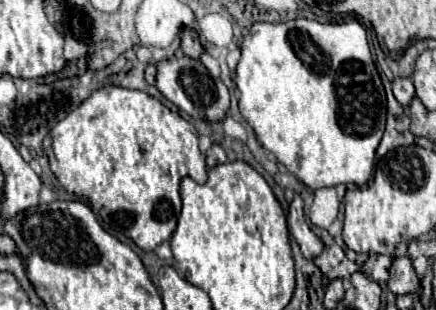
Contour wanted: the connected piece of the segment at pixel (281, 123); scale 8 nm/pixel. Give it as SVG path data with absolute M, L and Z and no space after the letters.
M290 20L290 22L280 22L280 24L268 24L268 22L258 22L254 26L250 26L248 34L242 40L242 58L238 62L236 68L236 86L240 90L240 112L246 118L246 122L254 128L254 134L258 138L258 142L276 156L276 160L280 164L284 164L284 168L288 172L292 172L298 180L302 180L308 188L318 190L324 186L338 186L338 184L356 184L356 186L364 186L368 182L368 178L374 170L374 161L376 156L376 148L382 140L384 134L384 126L386 126L386 92L382 86L382 80L378 76L378 70L374 66L372 54L370 54L370 46L368 46L368 36L366 30L356 22L344 22L344 24L320 24L316 20Z

